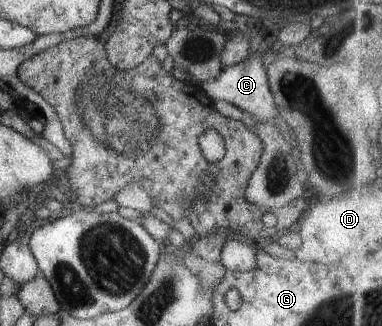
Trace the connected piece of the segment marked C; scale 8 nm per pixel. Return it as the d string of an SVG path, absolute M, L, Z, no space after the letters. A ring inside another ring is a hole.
M252 49L251 53L237 65L223 69L218 79L201 84L201 87L208 92L208 97L213 101L223 100L236 105L242 111L251 113L257 123L271 123L278 114L274 95L270 88L267 68Z

